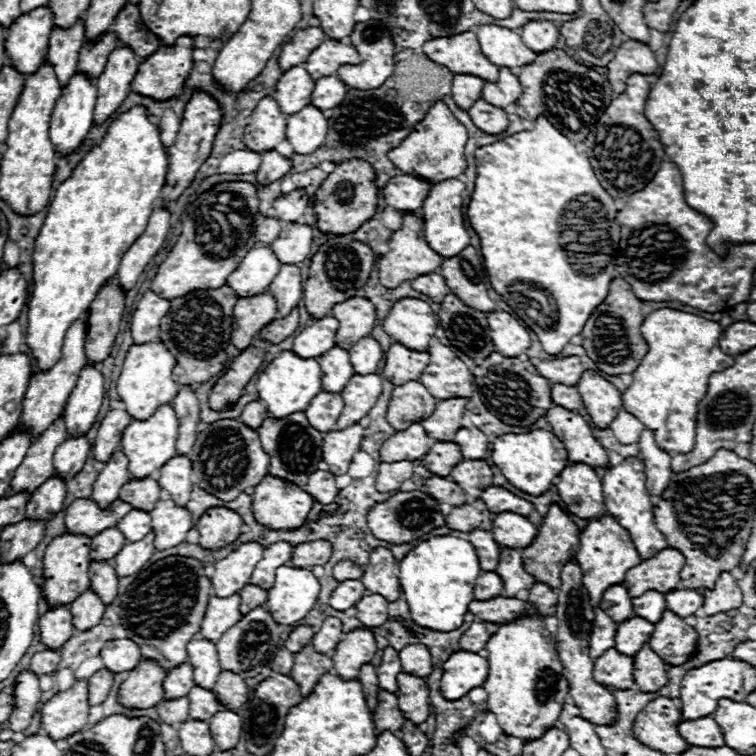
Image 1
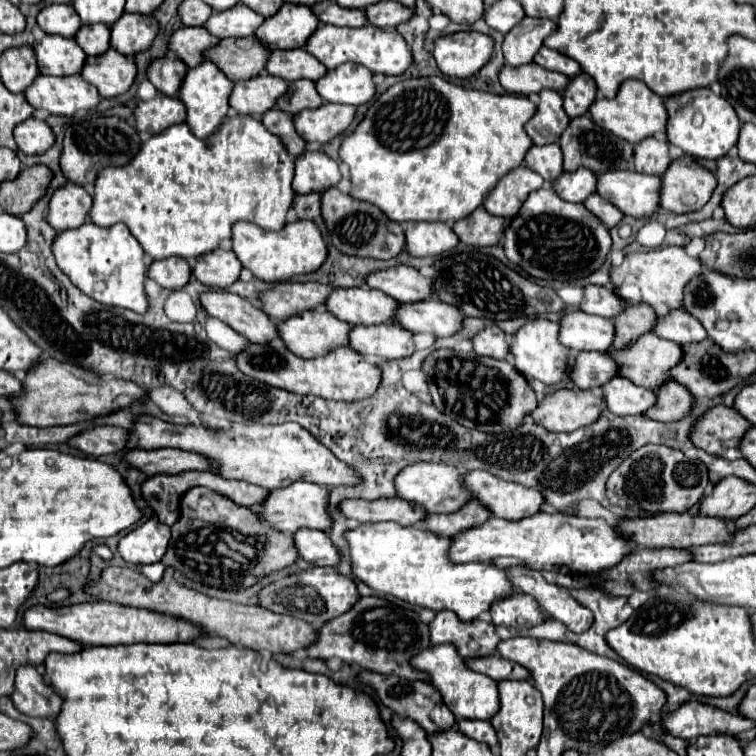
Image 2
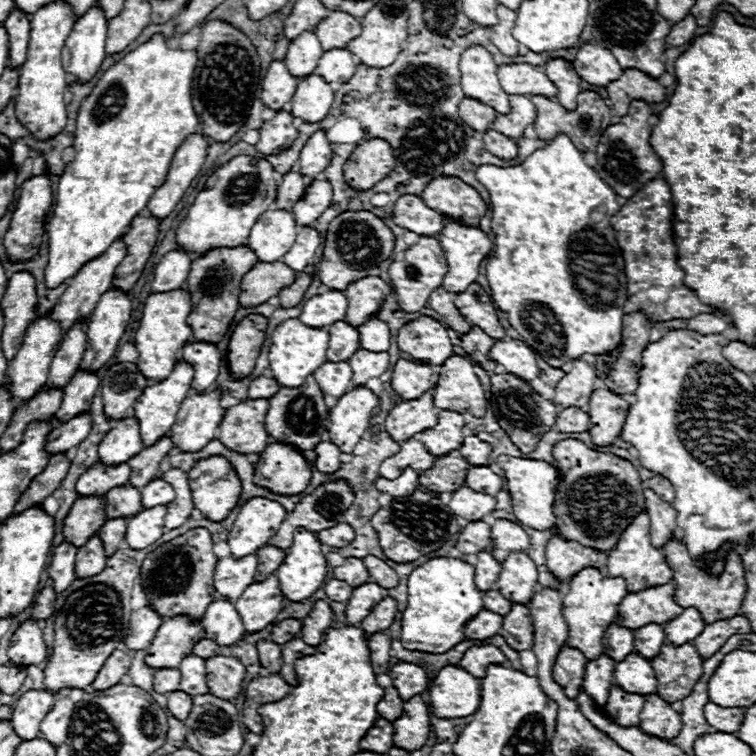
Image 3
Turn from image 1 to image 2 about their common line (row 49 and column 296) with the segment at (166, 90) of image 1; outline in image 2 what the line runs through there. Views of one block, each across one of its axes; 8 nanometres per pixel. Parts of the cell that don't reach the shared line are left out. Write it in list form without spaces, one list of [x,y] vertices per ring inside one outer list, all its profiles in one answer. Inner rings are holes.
[[[308,150],[296,160],[296,174],[292,188],[296,194],[324,192],[342,180],[338,164],[322,152]]]

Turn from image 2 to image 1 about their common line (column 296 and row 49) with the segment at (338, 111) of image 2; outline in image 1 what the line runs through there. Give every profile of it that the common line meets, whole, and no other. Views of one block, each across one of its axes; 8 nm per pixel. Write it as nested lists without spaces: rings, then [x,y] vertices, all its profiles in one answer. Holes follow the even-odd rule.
[[[120,46],[108,56],[104,72],[98,76],[98,100],[94,110],[94,122],[102,124],[128,96],[130,84],[138,72],[140,58],[130,46]]]

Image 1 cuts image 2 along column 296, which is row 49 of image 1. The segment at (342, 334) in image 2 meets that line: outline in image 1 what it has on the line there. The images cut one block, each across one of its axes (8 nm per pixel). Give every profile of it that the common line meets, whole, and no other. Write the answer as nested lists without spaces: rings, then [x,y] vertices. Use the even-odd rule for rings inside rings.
[[[326,38],[306,60],[304,68],[310,72],[310,76],[314,80],[322,78],[322,76],[330,76],[336,74],[336,70],[342,64],[358,64],[360,56],[356,52],[356,48],[348,42],[342,40],[330,40]]]

